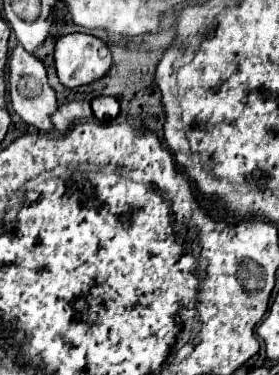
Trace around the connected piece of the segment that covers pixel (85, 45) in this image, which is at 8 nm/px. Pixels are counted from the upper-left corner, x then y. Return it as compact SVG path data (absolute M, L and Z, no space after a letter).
M70 33L56 41L54 67L60 83L68 89L100 79L110 63L110 49L94 35Z

